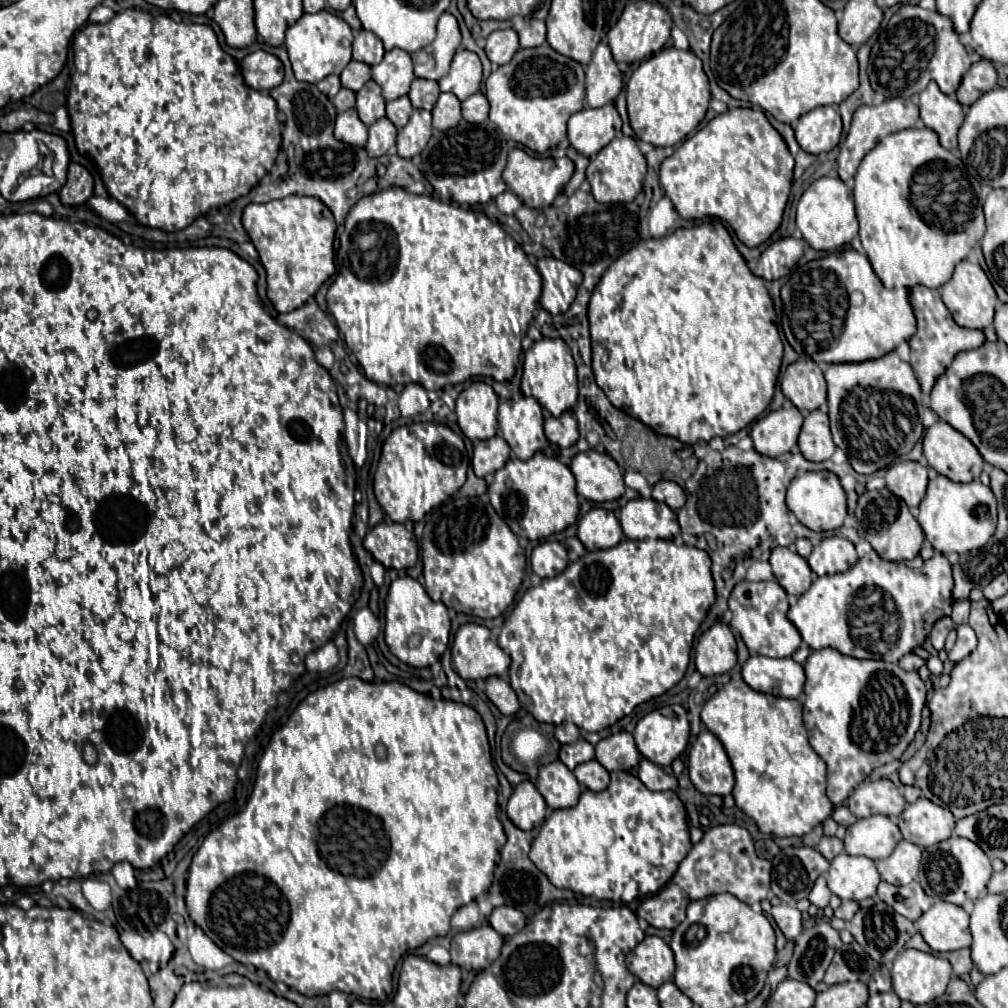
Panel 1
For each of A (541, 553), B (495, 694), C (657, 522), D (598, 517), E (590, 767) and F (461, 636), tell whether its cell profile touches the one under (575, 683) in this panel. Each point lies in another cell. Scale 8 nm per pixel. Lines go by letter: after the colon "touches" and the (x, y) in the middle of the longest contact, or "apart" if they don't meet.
A: touches (556, 574)
B: touches (514, 692)
C: touches (650, 538)
D: touches (606, 548)
E: apart
F: touches (506, 653)

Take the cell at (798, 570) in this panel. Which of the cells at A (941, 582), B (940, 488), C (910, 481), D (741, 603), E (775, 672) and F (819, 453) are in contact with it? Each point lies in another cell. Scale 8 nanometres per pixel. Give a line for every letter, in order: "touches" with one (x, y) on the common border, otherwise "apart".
A: touches (806, 590)
B: apart
C: apart
D: touches (782, 588)
E: apart
F: apart

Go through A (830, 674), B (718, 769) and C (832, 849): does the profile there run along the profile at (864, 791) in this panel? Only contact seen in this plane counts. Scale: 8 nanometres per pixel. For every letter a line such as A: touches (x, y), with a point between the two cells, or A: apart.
A: touches (855, 787)
B: apart
C: apart

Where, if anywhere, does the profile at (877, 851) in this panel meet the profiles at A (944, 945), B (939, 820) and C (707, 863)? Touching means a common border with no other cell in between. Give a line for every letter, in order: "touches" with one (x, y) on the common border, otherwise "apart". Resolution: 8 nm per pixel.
A: apart
B: touches (899, 829)
C: apart

